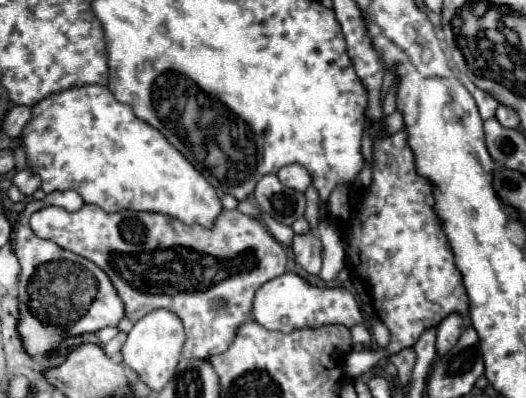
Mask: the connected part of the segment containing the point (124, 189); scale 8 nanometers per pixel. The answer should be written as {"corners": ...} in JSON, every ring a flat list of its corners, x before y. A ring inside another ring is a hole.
{"corners":[[85,85,73,87,33,105,33,117,21,133,21,143,27,151,29,167,41,177,41,189,51,191,77,191,85,203,99,205,101,209,113,213,123,209,135,211,157,211,171,215,187,225,199,223,211,227,217,215,221,213,221,201,211,187,211,183,153,127,139,121,133,115,133,109,125,103,119,103,115,95,103,85],[39,155,51,155,51,165,39,165]]}

